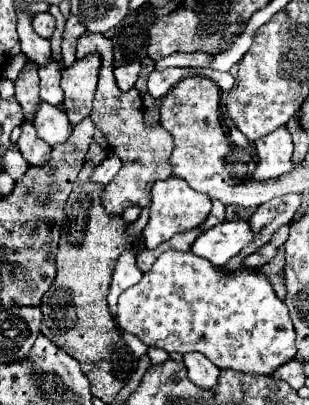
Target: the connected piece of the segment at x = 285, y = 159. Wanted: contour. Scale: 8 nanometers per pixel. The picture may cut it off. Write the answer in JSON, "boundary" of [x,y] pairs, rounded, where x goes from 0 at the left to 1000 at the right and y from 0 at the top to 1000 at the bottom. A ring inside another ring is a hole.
{"boundary":[[[922,311],[825,346],[825,370],[838,385],[832,415],[812,435],[786,435],[786,444],[877,444],[942,420],[948,346]]]}

